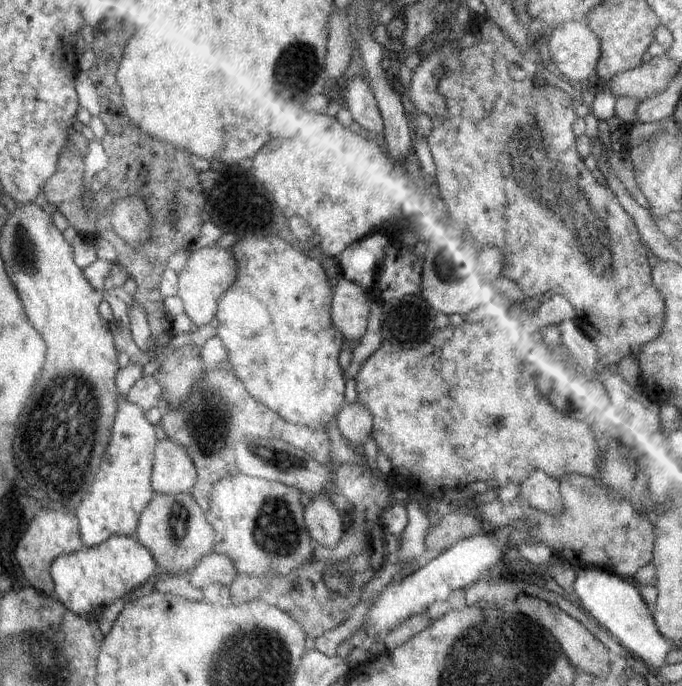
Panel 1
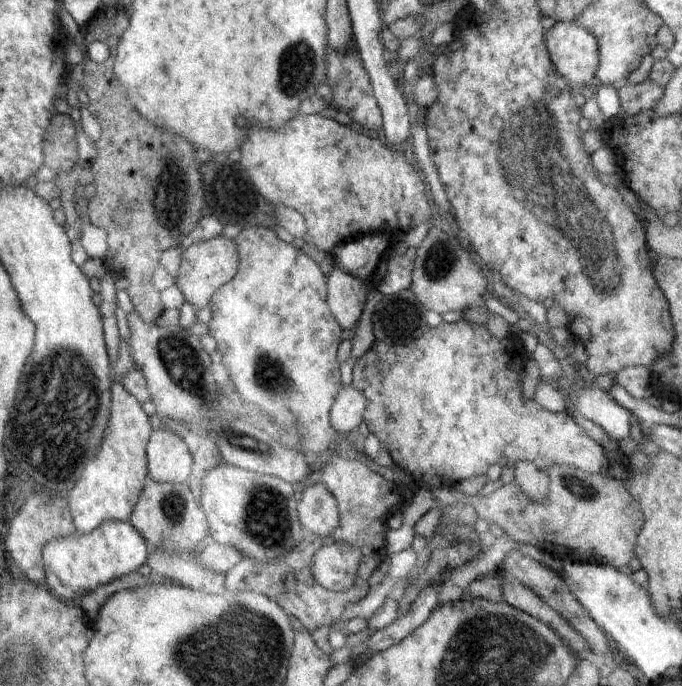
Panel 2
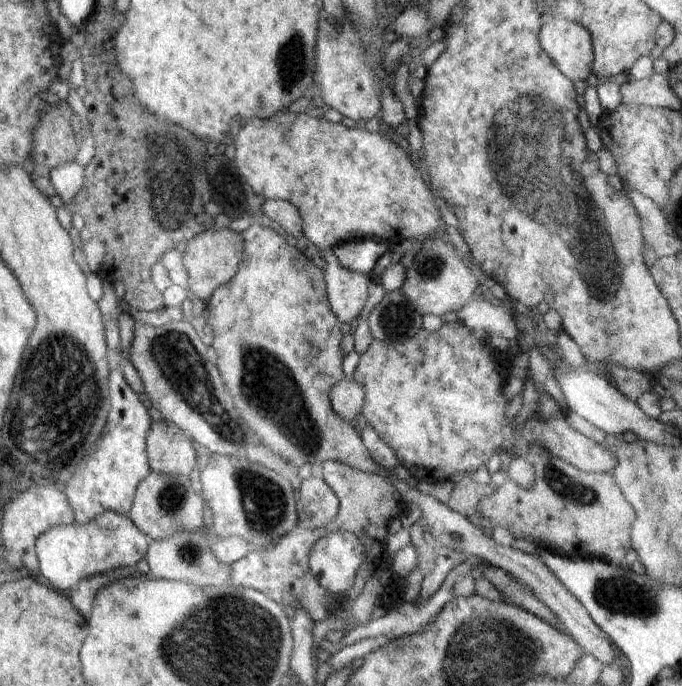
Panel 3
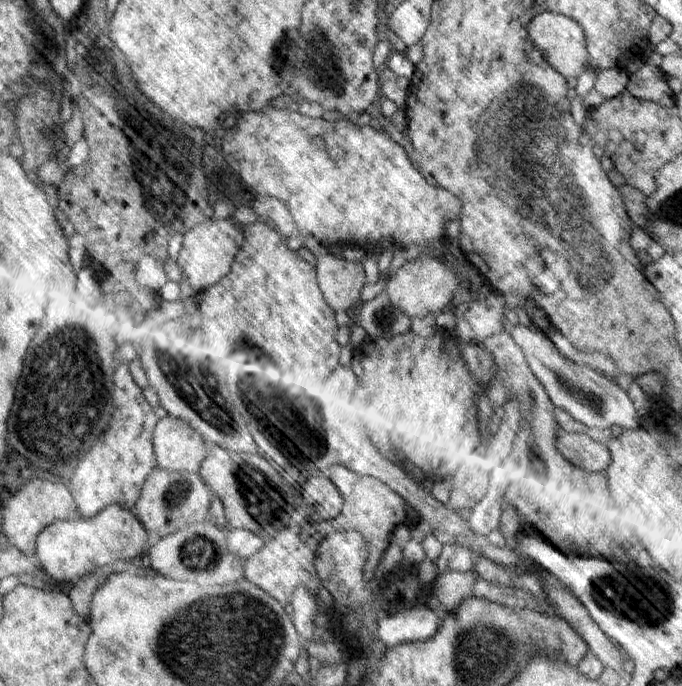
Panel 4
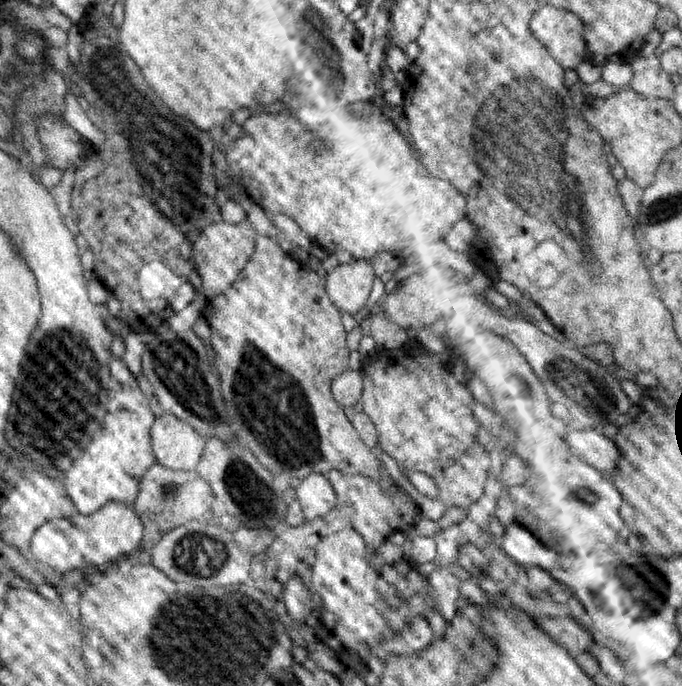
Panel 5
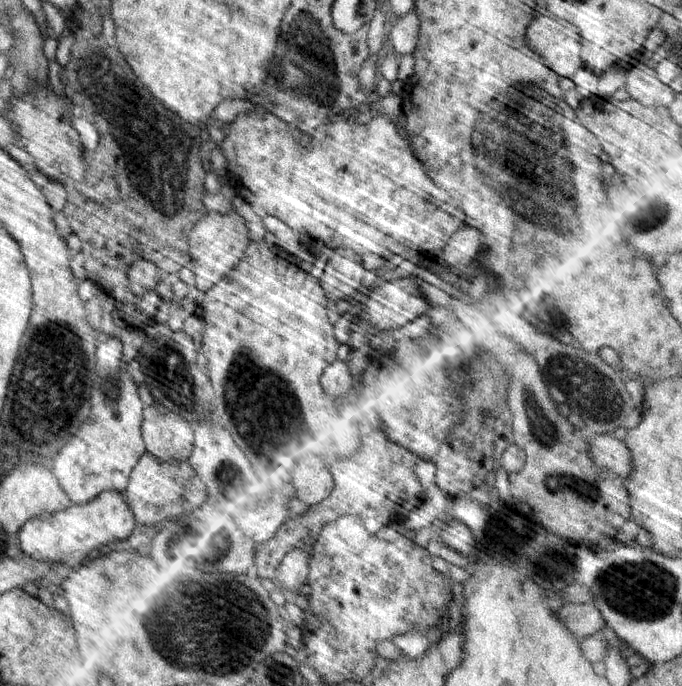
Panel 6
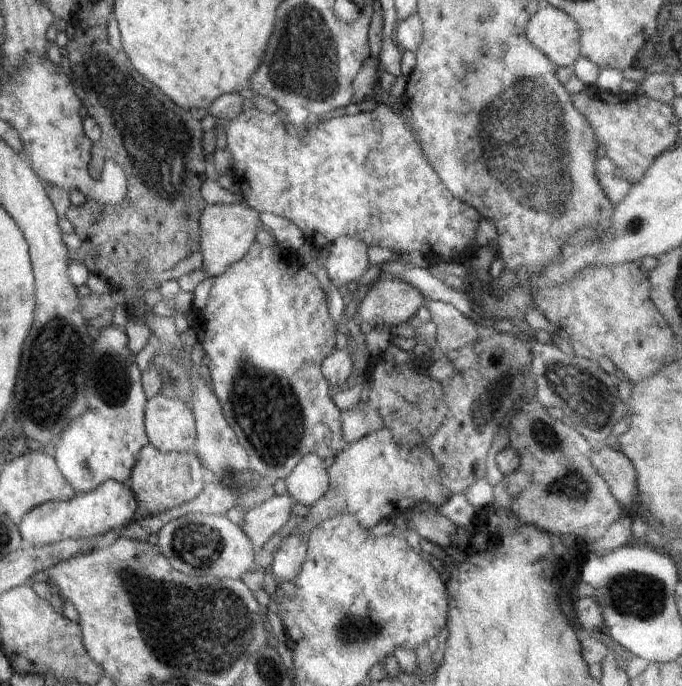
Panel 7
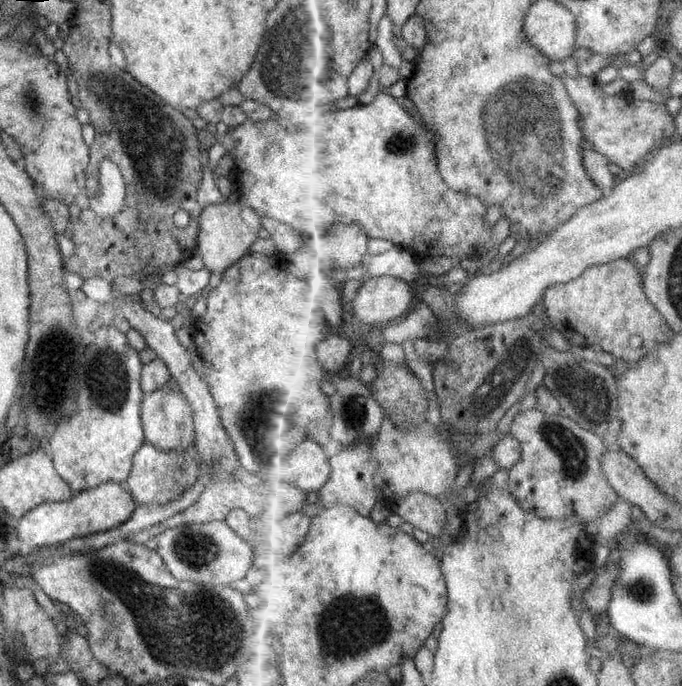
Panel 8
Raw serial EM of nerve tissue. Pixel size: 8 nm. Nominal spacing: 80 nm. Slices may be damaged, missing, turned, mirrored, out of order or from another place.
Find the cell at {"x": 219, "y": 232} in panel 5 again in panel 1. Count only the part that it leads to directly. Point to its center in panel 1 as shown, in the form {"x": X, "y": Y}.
{"x": 209, "y": 273}

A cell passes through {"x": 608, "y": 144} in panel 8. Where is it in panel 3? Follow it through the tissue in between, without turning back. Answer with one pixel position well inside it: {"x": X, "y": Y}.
{"x": 650, "y": 144}

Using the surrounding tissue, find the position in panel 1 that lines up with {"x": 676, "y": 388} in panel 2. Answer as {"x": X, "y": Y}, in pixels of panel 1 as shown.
{"x": 671, "y": 384}

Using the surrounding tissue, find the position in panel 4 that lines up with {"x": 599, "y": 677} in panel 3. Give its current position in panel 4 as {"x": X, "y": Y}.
{"x": 605, "y": 679}

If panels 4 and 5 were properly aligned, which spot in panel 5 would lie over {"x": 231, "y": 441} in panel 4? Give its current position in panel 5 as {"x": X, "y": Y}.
{"x": 228, "y": 445}

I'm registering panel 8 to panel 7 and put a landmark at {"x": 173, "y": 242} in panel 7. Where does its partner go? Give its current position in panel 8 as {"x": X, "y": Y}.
{"x": 173, "y": 248}

